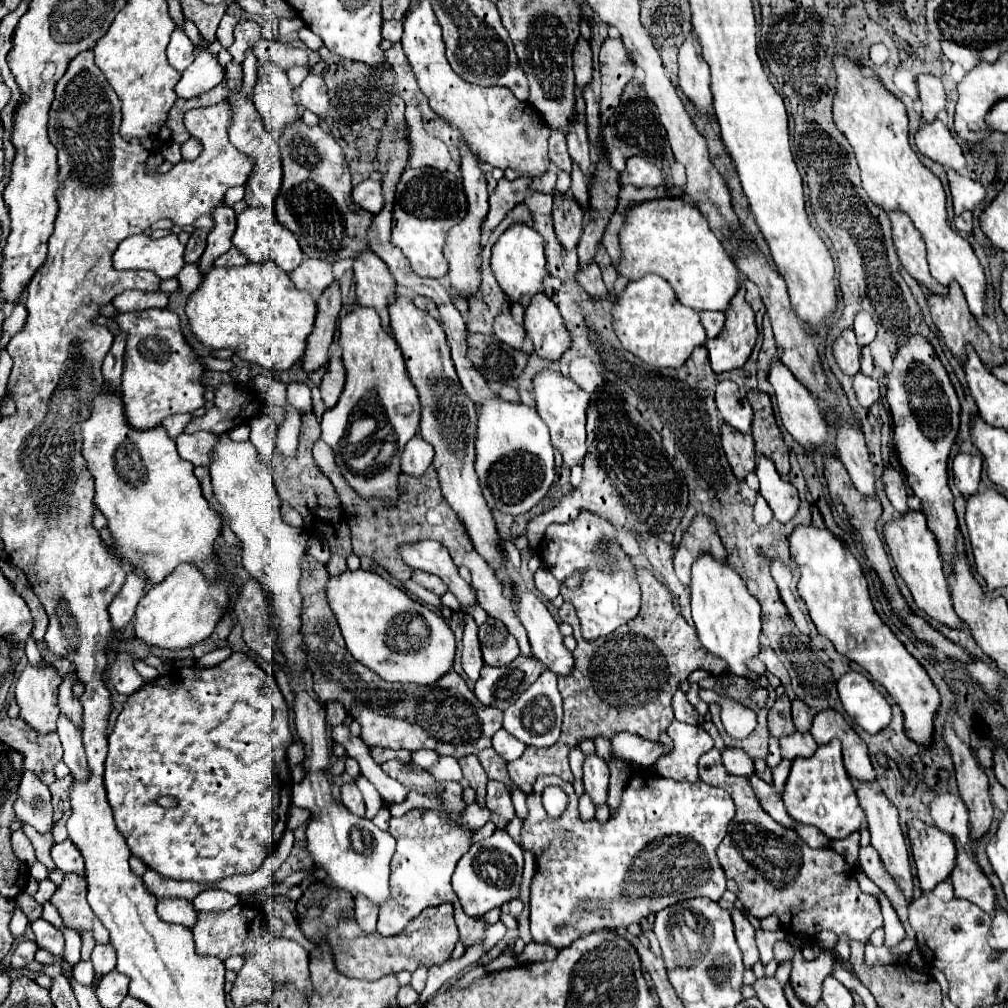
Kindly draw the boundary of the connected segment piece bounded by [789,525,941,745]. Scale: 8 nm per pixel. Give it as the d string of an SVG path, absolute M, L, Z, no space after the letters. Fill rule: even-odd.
M811 525L795 527L793 535L789 537L789 545L793 559L801 567L797 591L805 601L817 631L827 637L841 655L859 663L879 685L889 691L893 701L903 711L905 735L911 741L919 745L933 745L933 721L941 705L939 691L921 663L905 649L905 645L875 613L867 589L867 579L863 577L859 561L831 531Z

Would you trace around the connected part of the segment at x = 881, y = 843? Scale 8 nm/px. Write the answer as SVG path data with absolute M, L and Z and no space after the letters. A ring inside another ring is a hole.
M859 783L857 785L857 797L859 803L867 815L867 823L869 823L869 831L871 831L871 845L879 851L887 871L893 875L893 879L897 881L897 885L901 885L901 889L905 891L907 901L911 901L913 895L913 877L911 877L911 867L909 867L909 855L907 855L907 845L899 827L899 813L893 807L893 803L885 797L885 793L875 785L875 783Z

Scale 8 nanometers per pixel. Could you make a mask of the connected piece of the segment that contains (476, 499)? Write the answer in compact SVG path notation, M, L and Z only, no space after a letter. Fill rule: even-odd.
M397 295L397 299L389 307L393 335L403 351L405 365L415 385L421 401L421 437L429 441L435 449L433 467L439 475L443 499L457 513L459 521L465 525L465 531L475 547L475 551L487 561L487 565L495 571L501 585L507 593L513 593L515 579L507 569L507 555L503 551L503 539L497 531L491 509L487 507L479 479L475 473L475 433L477 433L477 407L473 409L471 397L461 387L461 381L455 373L449 345L445 333L429 313L419 311L413 301L405 295Z

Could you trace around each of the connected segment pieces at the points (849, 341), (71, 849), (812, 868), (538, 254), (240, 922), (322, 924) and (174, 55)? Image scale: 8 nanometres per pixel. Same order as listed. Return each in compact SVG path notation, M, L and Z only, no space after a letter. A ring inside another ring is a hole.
M845 329L833 343L833 357L839 369L853 377L859 371L859 345L855 341L853 329Z
M67 839L63 843L55 843L51 849L51 859L55 861L57 869L61 869L63 873L85 873L85 865L83 865L83 857L79 853L79 849Z
M711 749L699 759L699 779L707 785L725 789L737 805L737 815L731 821L725 839L721 841L717 849L717 857L721 867L725 869L727 879L733 879L737 883L737 899L753 913L757 919L763 919L767 915L777 915L783 923L783 929L787 933L797 933L803 937L815 937L819 931L829 929L837 935L847 933L851 939L857 941L869 941L871 933L879 927L883 927L883 915L879 909L879 903L873 895L867 895L859 889L859 883L855 879L855 869L851 869L843 855L837 851L825 847L825 849L811 849L793 829L785 829L777 821L773 821L763 807L759 805L757 795L749 787L749 777L737 777L727 773L721 761L719 749Z
M523 223L511 225L499 237L499 241L493 245L491 269L493 269L493 275L495 275L497 283L499 283L499 287L507 295L507 299L511 303L521 303L523 307L527 307L531 297L535 293L543 291L543 277L547 275L543 237L535 229L531 229L531 227L523 225Z
M237 905L223 913L197 913L197 925L191 929L195 935L197 953L201 956L213 955L225 961L231 955L245 955L245 965L241 967L233 989L231 989L231 1001L235 1007L249 1005L253 1001L267 1001L271 997L271 989L275 983L293 983L297 989L309 991L309 953L297 945L295 941L273 937L261 919L255 919L253 915L247 915L249 909L243 905Z
M321 881L311 883L303 891L301 899L297 901L297 917L305 937L313 943L327 941L335 953L337 969L341 969L341 973L349 977L373 981L397 971L413 973L419 965L425 965L425 967L441 965L451 957L459 941L451 903L441 903L437 907L425 909L399 935L391 935L391 937L381 937L377 931L365 933L355 921L353 905L355 903L351 893L325 885Z
M175 29L171 33L171 43L167 47L169 65L175 67L177 71L185 71L189 67L189 61L193 61L193 49L195 47L191 39L181 29Z

